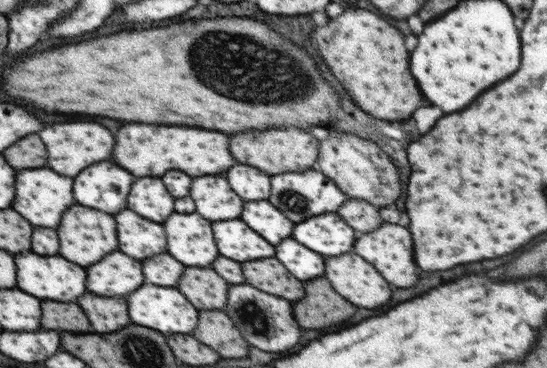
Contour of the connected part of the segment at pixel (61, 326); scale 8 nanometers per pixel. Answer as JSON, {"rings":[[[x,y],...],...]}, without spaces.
{"rings":[[[44,300],[44,328],[68,332],[92,332],[88,318],[78,304]]]}

